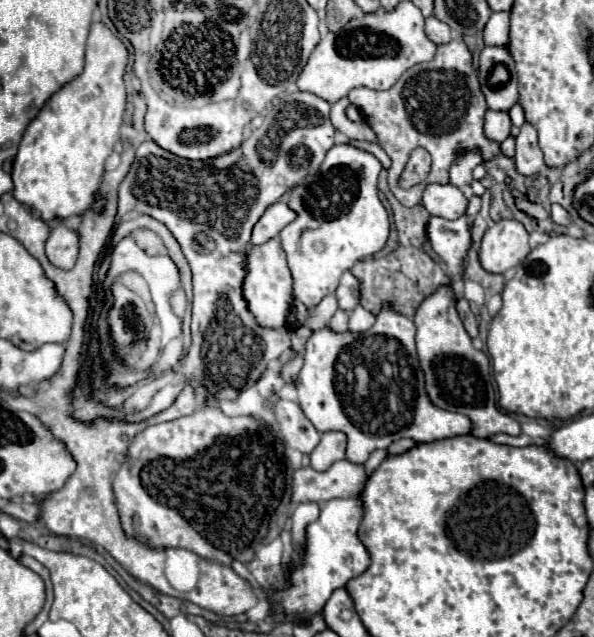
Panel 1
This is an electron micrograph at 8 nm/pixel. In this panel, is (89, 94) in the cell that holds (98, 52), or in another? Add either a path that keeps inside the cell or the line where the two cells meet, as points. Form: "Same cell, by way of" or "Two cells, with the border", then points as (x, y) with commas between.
Same cell, by way of (92, 73)

